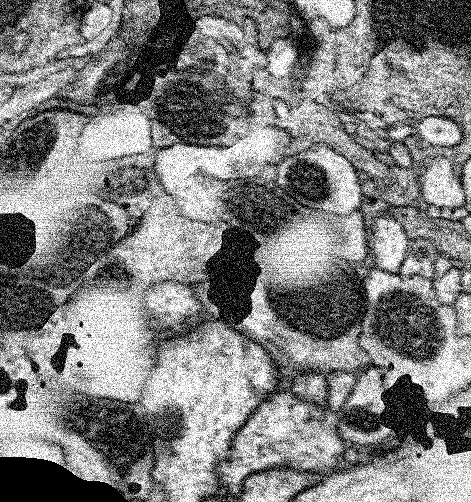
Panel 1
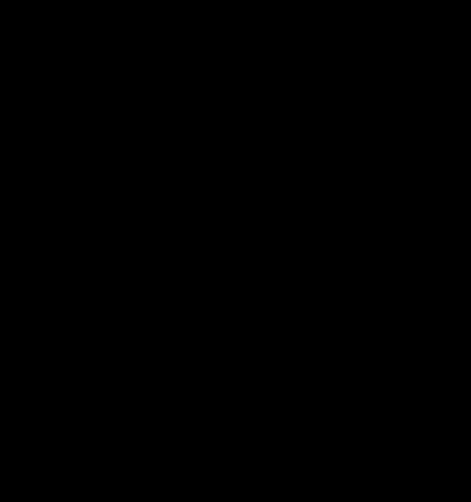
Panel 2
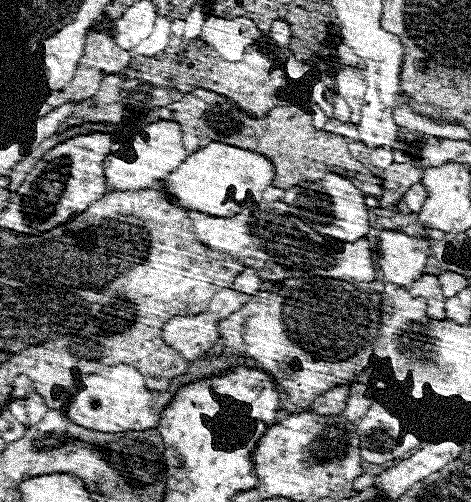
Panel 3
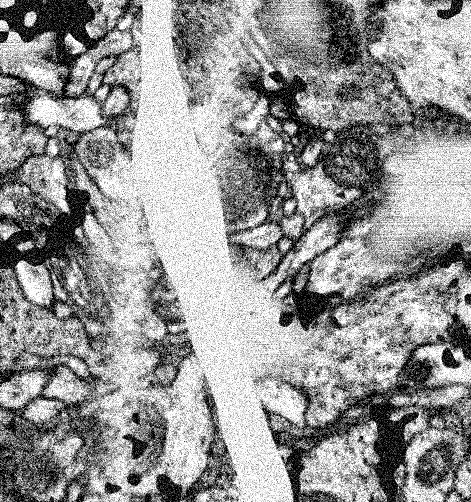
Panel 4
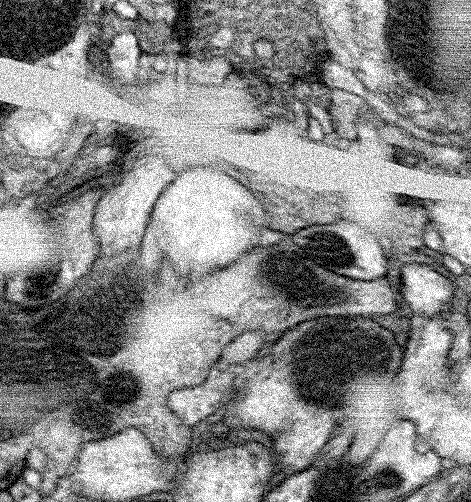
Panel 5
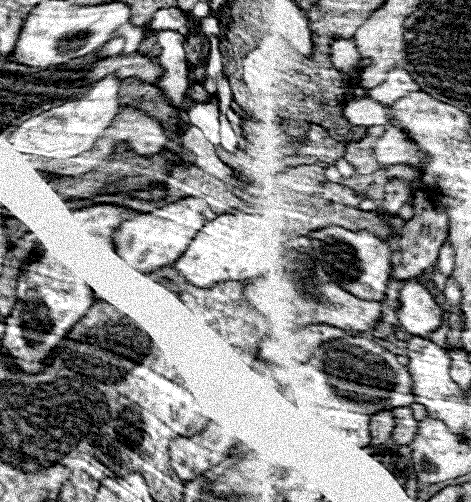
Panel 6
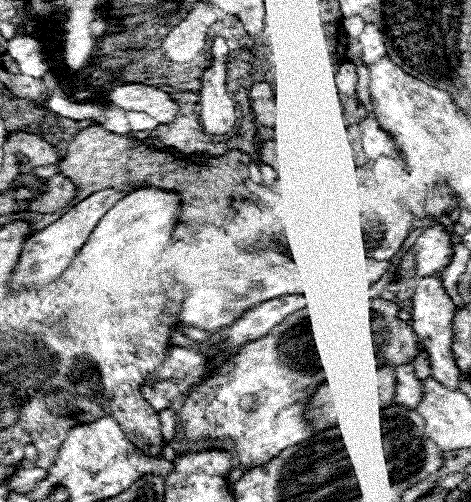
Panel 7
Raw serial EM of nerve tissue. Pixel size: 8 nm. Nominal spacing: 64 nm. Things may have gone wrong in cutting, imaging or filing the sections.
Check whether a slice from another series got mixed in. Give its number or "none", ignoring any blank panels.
4

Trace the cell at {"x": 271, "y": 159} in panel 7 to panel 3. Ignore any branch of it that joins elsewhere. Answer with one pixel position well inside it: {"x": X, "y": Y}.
{"x": 350, "y": 85}

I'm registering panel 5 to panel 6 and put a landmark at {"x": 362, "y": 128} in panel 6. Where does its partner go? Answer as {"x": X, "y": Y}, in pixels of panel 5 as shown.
{"x": 343, "y": 93}

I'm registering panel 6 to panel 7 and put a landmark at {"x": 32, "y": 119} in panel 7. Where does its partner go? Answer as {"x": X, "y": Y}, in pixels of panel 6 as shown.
{"x": 154, "y": 106}

